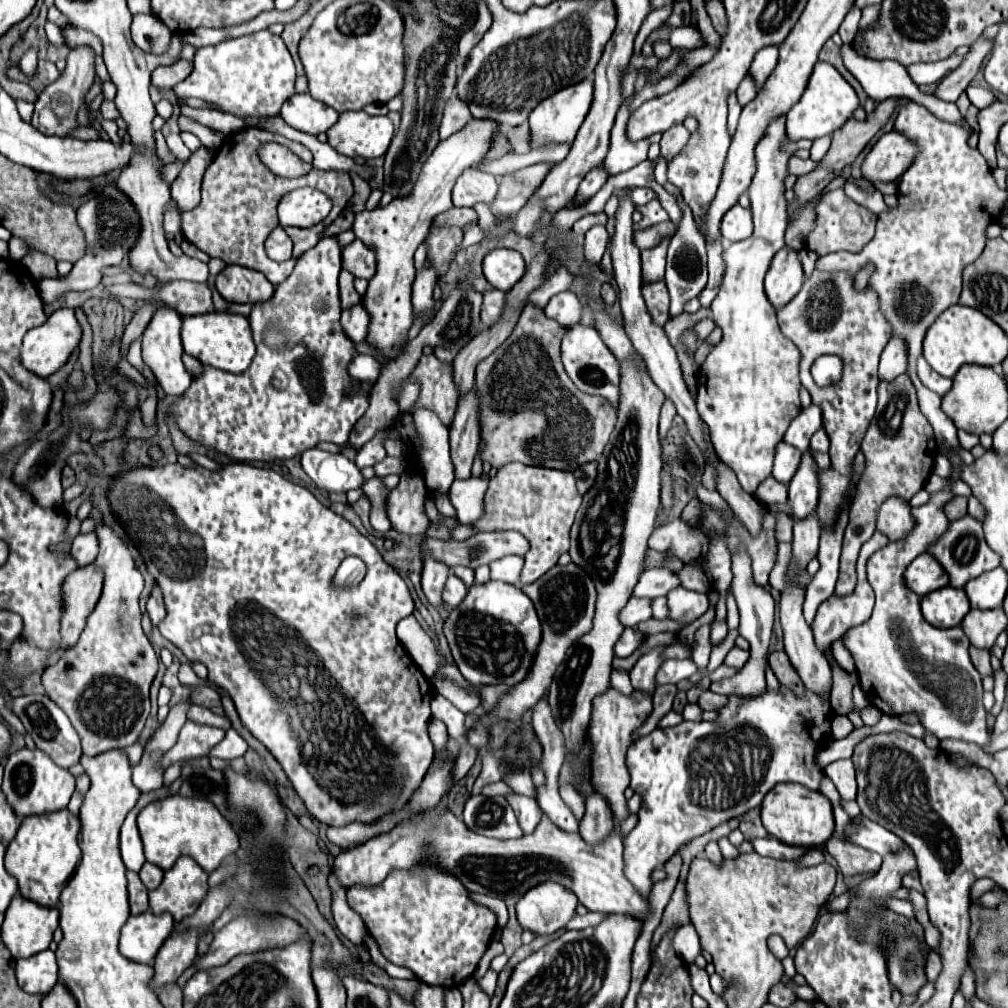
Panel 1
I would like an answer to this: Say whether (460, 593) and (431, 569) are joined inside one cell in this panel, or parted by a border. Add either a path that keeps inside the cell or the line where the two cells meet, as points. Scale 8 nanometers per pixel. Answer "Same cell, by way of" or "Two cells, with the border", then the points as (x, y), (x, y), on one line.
Two cells, with the border (444, 603), (442, 599), (442, 593), (448, 575), (451, 572)

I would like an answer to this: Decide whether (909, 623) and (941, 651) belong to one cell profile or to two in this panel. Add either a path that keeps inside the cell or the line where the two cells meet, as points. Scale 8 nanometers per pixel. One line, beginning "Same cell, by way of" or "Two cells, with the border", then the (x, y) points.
Same cell, by way of (947, 651)

